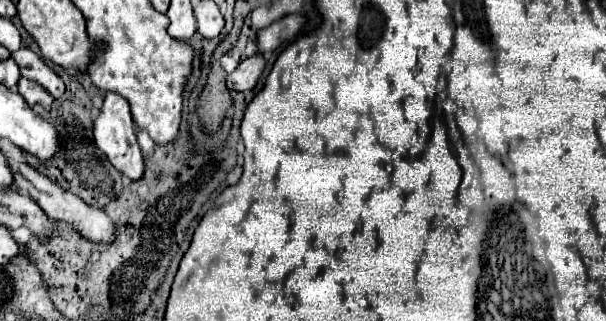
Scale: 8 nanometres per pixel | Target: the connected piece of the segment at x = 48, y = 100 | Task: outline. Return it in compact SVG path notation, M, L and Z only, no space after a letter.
M22 77L22 79L18 81L18 93L26 99L26 103L28 103L30 107L40 105L40 107L44 107L44 109L50 109L50 105L54 103L52 95L50 95L42 85L38 85L36 81L30 81L30 79L26 79L26 77Z

